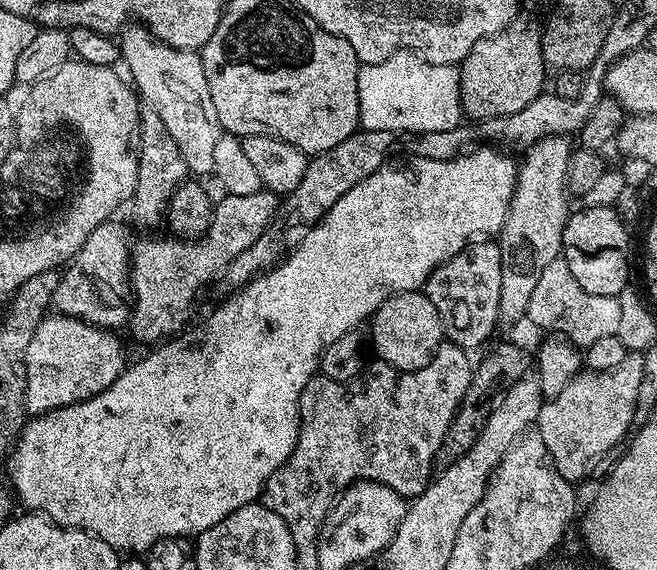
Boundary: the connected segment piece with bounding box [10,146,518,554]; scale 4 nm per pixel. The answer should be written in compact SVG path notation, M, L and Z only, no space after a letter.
M476 146L452 160L413 156L405 159L405 164L385 164L383 168L370 174L370 178L354 186L354 190L340 196L332 209L320 219L320 223L311 225L305 231L308 233L301 238L300 245L293 252L291 249L275 266L261 272L236 290L240 292L234 293L225 304L218 305L213 310L212 317L201 328L196 328L193 332L185 330L149 351L152 353L145 360L140 360L137 364L129 363L119 379L102 395L83 400L81 404L47 412L42 417L29 419L20 431L20 439L10 454L10 480L19 503L21 500L28 507L25 509L35 510L58 525L81 528L83 532L97 536L120 554L146 554L162 538L171 536L195 538L210 530L210 526L222 522L222 518L234 514L234 510L257 503L270 474L282 467L296 448L300 438L300 399L308 383L317 375L325 349L338 342L347 332L357 331L363 320L365 323L380 309L382 302L386 302L397 292L423 289L436 268L452 260L469 244L499 233L507 223L508 212L512 209L512 198L516 195L518 164L494 147L496 146Z

